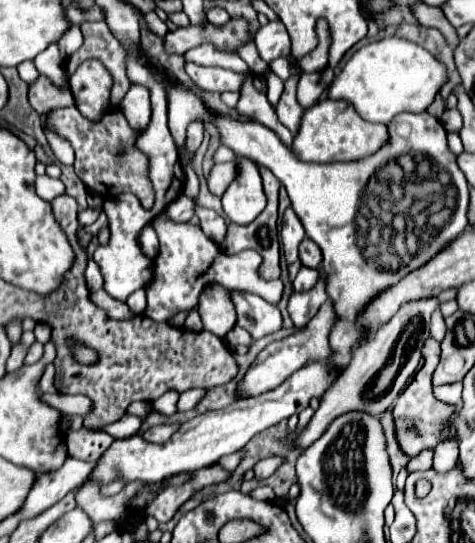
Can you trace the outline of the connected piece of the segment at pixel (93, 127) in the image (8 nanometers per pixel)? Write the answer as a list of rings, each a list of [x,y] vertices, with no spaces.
[[[76,106],[70,108],[54,108],[46,114],[46,128],[64,140],[68,140],[76,152],[74,170],[76,176],[82,180],[82,184],[102,196],[102,198],[114,198],[124,192],[136,194],[146,208],[152,204],[152,186],[148,182],[148,160],[146,156],[134,148],[138,132],[130,128],[124,114],[116,108],[102,116],[100,122],[92,122],[80,114]]]

